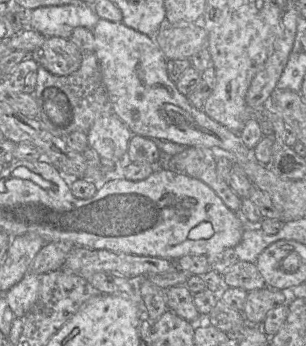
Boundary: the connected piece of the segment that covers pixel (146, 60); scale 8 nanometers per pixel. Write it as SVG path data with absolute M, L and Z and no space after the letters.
M99 19L93 29L95 52L100 66L103 84L111 101L113 112L125 123L133 135L150 139L170 141L185 147L218 147L235 156L235 166L243 169L250 161L257 161L254 149L248 148L239 136L210 118L203 110L195 108L188 97L181 94L167 73L167 61L157 43L155 35L142 34L124 23Z

